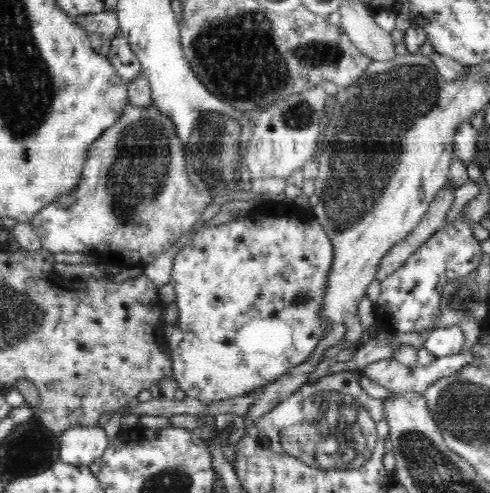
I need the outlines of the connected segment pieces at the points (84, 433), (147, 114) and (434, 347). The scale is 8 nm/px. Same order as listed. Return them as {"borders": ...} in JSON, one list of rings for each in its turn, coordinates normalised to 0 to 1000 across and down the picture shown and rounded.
{"borders":[[[[147,864],[120,888],[120,931],[147,943],[176,943],[206,931],[222,905],[224,888],[200,864]]],[[[310,203],[300,217],[273,213],[261,205],[255,211],[251,229],[239,239],[235,249],[229,249],[210,270],[184,294],[178,308],[178,323],[171,331],[169,353],[163,371],[155,375],[141,391],[122,396],[110,412],[96,414],[88,424],[61,446],[69,467],[84,491],[84,503],[106,513],[116,511],[171,511],[180,519],[194,523],[200,535],[237,538],[239,542],[265,542],[276,535],[310,533],[310,527],[327,519],[339,507],[351,503],[355,491],[367,487],[371,475],[380,475],[392,465],[392,458],[412,442],[416,426],[431,416],[437,396],[424,387],[404,387],[400,375],[392,375],[380,343],[380,318],[376,318],[376,294],[363,278],[359,254],[351,249],[351,241],[343,233],[335,233]]],[[[937,661],[890,663],[869,677],[863,704],[886,722],[908,724],[935,718],[947,694],[951,686]]]]}

